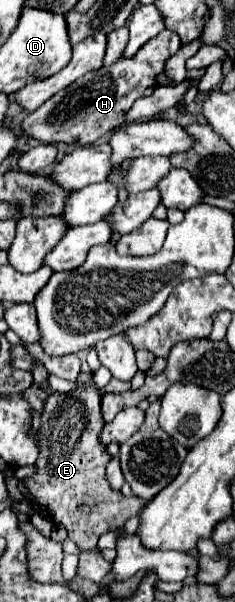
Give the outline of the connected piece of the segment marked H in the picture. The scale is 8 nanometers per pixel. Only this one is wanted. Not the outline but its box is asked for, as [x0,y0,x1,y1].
[18,31,182,145]

